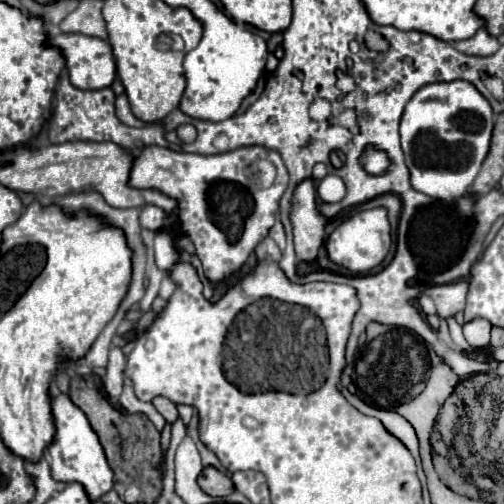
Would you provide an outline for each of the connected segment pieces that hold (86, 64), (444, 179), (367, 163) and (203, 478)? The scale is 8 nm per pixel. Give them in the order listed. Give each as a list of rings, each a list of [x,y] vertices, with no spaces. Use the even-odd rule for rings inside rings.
[[[57,35],[49,39],[67,59],[71,83],[79,89],[105,89],[117,77],[109,41],[87,35]]]
[[[457,79],[449,83],[429,83],[421,87],[407,103],[401,119],[401,147],[405,151],[405,163],[411,171],[413,189],[441,201],[457,201],[471,187],[483,159],[489,153],[493,123],[495,115],[489,101],[469,81]]]
[[[365,147],[365,151],[361,153],[361,167],[369,173],[369,175],[383,175],[389,169],[389,157],[385,155],[385,151],[377,149],[377,147]]]
[[[205,467],[197,481],[199,481],[199,487],[207,495],[213,495],[213,497],[225,497],[235,491],[233,481],[227,475],[223,475],[221,471],[217,471],[215,467]]]

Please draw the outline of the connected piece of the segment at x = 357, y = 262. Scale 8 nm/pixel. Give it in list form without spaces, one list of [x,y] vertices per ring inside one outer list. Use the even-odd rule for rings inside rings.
[[[369,209],[369,211],[353,215],[351,219],[343,221],[329,235],[325,247],[327,247],[327,253],[329,253],[331,261],[335,261],[337,265],[341,265],[341,267],[345,267],[353,273],[363,273],[363,271],[369,271],[373,267],[381,265],[385,255],[389,253],[389,247],[391,247],[387,211],[385,209]]]

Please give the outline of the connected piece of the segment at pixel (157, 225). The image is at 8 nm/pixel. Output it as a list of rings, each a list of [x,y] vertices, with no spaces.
[[[149,205],[149,207],[143,207],[143,211],[141,211],[141,217],[139,217],[139,221],[141,221],[141,227],[145,227],[145,229],[151,229],[151,231],[159,231],[159,229],[163,227],[165,219],[167,219],[167,213],[165,213],[161,207],[153,207],[153,205]]]

